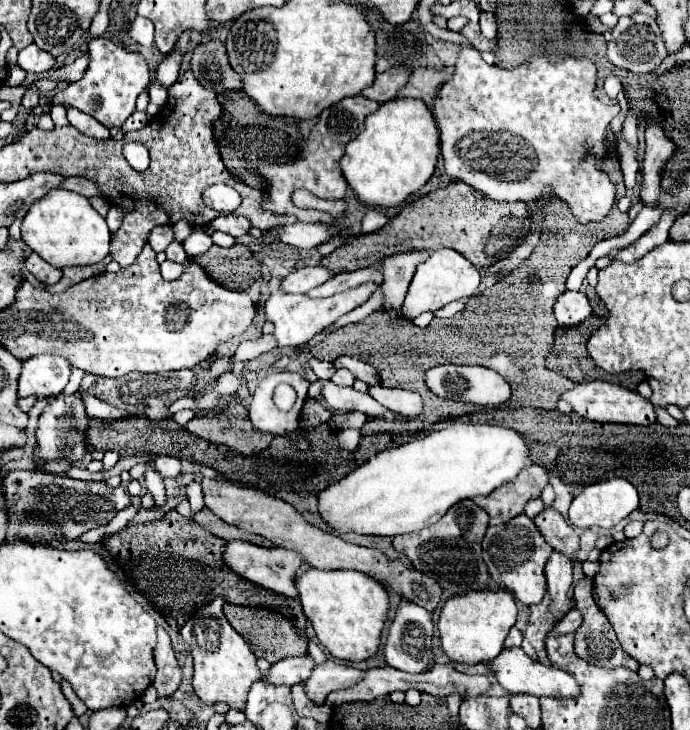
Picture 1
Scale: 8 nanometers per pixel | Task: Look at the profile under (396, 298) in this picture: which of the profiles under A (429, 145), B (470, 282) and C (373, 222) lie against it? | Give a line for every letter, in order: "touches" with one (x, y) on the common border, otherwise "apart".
A: apart
B: touches (410, 282)
C: apart

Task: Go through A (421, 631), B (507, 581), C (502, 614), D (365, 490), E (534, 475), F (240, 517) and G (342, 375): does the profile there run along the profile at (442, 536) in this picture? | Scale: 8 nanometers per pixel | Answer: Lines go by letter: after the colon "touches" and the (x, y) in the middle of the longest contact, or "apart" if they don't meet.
A: apart
B: touches (481, 555)
C: touches (467, 591)
D: touches (435, 521)
E: touches (482, 509)
F: touches (428, 575)
G: apart

